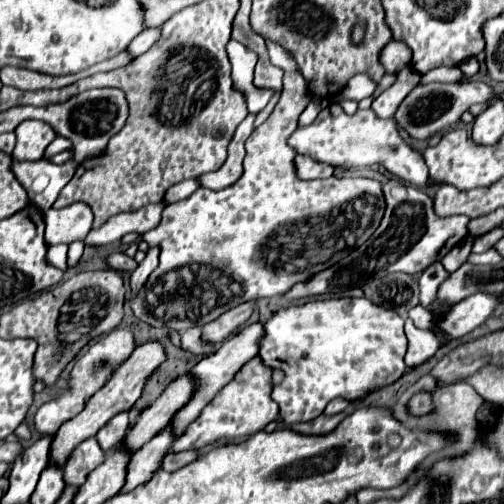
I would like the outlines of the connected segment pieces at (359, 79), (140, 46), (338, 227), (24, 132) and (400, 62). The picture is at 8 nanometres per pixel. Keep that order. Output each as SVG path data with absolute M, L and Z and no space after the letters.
M356 75L348 81L348 85L342 89L340 97L344 101L360 101L364 97L370 97L376 89L376 83L368 75Z
M144 29L144 31L126 47L126 51L128 51L132 57L138 57L138 55L146 53L146 51L154 45L154 41L158 39L158 35L160 35L160 29Z
M266 41L266 47L270 61L284 69L284 87L270 117L246 139L244 175L222 191L198 189L188 199L166 205L160 225L142 235L150 247L160 247L160 265L148 277L144 289L132 297L130 305L134 315L152 327L164 331L176 329L182 333L194 325L204 327L204 323L218 319L224 311L240 303L282 295L292 285L342 261L366 243L382 221L386 203L380 181L368 177L328 177L304 181L296 175L296 153L288 147L288 137L296 131L298 115L306 109L312 97L288 53L270 41Z
M30 119L16 127L16 137L18 141L12 157L16 160L39 160L44 157L44 151L56 133L44 121Z
M392 41L380 53L380 63L384 65L386 73L398 73L410 63L410 49L402 41Z

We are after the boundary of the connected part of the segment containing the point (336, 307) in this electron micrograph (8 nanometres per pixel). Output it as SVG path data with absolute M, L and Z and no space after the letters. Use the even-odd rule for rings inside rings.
M332 296L304 305L292 305L274 313L264 327L268 337L262 341L258 355L264 357L262 361L268 367L286 373L286 379L274 387L272 399L278 403L280 417L288 427L316 419L334 397L344 397L348 401L364 397L368 391L394 383L406 371L404 355L408 339L404 333L404 319L396 315L396 311L380 307L368 299Z

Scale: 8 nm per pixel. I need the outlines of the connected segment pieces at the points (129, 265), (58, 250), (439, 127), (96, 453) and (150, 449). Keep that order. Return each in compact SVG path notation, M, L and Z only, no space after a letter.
M122 253L110 255L110 257L108 257L108 263L110 263L110 267L112 267L112 269L122 271L122 273L132 273L132 271L138 267L138 263L136 263L134 259L130 259L130 257L122 255Z
M54 245L48 249L46 253L46 261L56 267L56 269L62 269L66 271L68 265L66 265L66 253L68 253L68 245Z
M464 79L458 85L444 85L444 83L428 83L428 85L418 85L414 87L408 97L402 101L402 105L396 111L398 123L410 133L414 139L428 139L430 135L444 131L446 127L452 127L464 111L468 111L470 105L474 103L492 103L496 101L498 95L496 91L478 79Z
M86 439L72 451L68 463L64 465L64 483L66 487L80 487L88 473L92 473L100 463L104 463L104 453L98 445L98 441Z
M166 427L164 431L160 431L152 441L148 441L140 451L136 451L130 457L126 483L122 487L124 493L146 483L152 477L152 473L160 469L160 459L168 453L170 443L172 443L172 427Z

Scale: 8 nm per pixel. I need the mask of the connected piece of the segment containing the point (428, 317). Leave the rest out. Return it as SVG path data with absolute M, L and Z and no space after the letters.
M422 305L412 307L412 309L408 311L408 317L410 317L410 319L414 321L414 325L420 327L420 329L430 329L432 323L434 323L434 315L432 315L430 311L424 311Z

